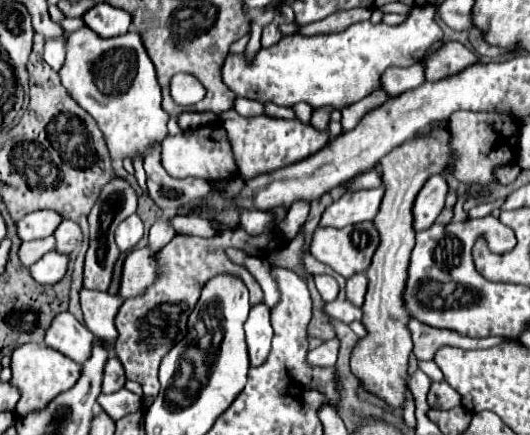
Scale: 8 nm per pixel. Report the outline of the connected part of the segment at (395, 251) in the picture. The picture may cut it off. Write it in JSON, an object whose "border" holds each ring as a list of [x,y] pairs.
{"border":[[[448,121],[426,135],[414,137],[398,147],[394,147],[386,157],[382,157],[382,181],[384,197],[374,223],[380,231],[380,247],[374,253],[372,265],[368,267],[368,293],[362,305],[362,325],[366,327],[366,337],[358,339],[352,349],[350,369],[360,381],[362,389],[384,399],[392,409],[402,409],[406,401],[406,379],[408,379],[408,355],[412,353],[412,339],[406,323],[410,315],[406,313],[402,293],[406,285],[408,261],[414,249],[414,199],[422,185],[436,173],[444,173],[450,165],[450,133],[446,133]]]}

